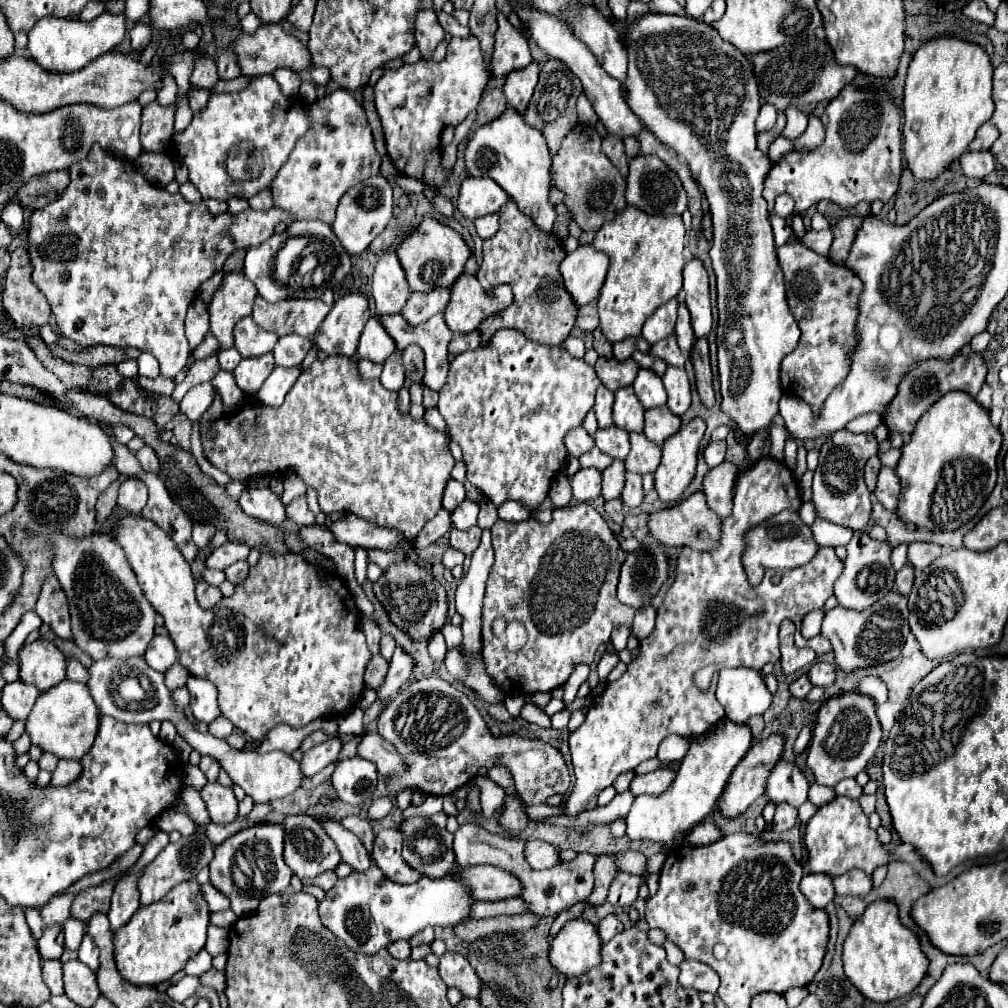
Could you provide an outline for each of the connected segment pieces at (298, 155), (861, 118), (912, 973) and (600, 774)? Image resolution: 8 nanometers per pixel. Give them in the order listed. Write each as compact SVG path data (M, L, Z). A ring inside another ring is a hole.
M342 88L334 90L326 97L308 104L306 110L310 120L310 130L296 142L286 164L280 168L274 182L270 184L270 192L272 192L274 206L288 212L292 222L318 220L330 226L334 222L334 208L338 208L338 200L346 194L346 190L354 188L354 184L360 184L362 180L376 176L380 172L382 160L374 148L374 140L372 140L370 126L366 122L364 108L348 90L342 90Z
M852 84L842 88L842 92L832 98L822 114L822 124L826 130L822 148L814 152L790 152L782 160L772 164L764 180L764 200L768 202L768 212L772 212L774 198L778 194L790 194L794 198L796 214L808 210L820 200L832 200L840 208L852 208L858 202L888 202L896 194L902 174L902 114L898 114L898 108L894 108L894 104L890 102L892 100L888 98L888 94L880 96L870 92L858 92Z
M890 900L874 902L854 922L844 942L844 974L864 998L874 1002L890 1002L910 994L926 976L928 958L920 948L918 936L900 922L898 906Z
M760 458L752 470L738 476L732 514L722 522L720 548L714 552L696 552L692 548L684 548L680 552L674 582L668 588L662 606L658 608L656 630L648 638L640 640L636 660L632 660L628 664L628 670L622 674L622 678L608 684L604 694L594 700L594 708L590 708L590 712L586 714L586 722L578 730L570 732L568 744L570 744L572 764L574 764L574 772L576 772L576 784L574 784L572 794L566 800L568 816L596 808L598 794L604 788L612 786L612 782L616 780L618 774L622 774L626 770L634 770L640 762L654 758L658 744L666 736L678 734L684 738L696 738L696 736L702 736L708 730L712 730L718 722L722 722L724 712L714 696L716 684L718 684L718 672L712 678L710 694L694 694L694 690L688 690L688 688L692 688L692 676L696 670L706 668L706 666L720 666L720 668L744 666L744 668L752 668L752 670L760 672L764 664L776 664L778 662L778 626L780 626L780 620L784 620L784 618L790 618L796 624L800 646L812 648L818 656L832 650L830 642L824 636L804 638L800 634L800 626L808 612L820 610L824 606L824 602L834 592L834 582L842 574L842 562L838 560L834 548L818 548L818 558L814 558L806 566L784 572L780 584L774 584L774 588L770 584L770 592L752 588L748 584L746 572L742 568L746 532L754 530L760 522L766 522L768 516L774 516L782 510L800 512L800 508L802 508L796 478L786 466L780 466L780 464L782 462L778 462L774 458Z

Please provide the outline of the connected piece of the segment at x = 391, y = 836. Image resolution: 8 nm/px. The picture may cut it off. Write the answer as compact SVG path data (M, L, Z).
M380 830L374 842L372 858L376 866L384 872L384 876L390 876L390 880L398 884L412 884L420 878L416 870L412 870L400 856L402 848L402 834L398 830Z

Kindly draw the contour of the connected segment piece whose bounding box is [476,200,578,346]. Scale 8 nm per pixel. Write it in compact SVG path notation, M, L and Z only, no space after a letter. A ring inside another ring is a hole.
M508 200L500 210L500 228L498 232L484 240L482 254L484 260L476 272L476 278L487 291L496 283L510 284L514 292L514 302L510 308L486 318L478 330L500 330L500 328L516 328L524 330L526 338L536 340L546 346L560 346L568 336L572 326L576 324L576 304L564 288L564 280L560 276L560 262L566 256L562 242L554 234L540 232L540 228L526 214L518 210L514 200Z

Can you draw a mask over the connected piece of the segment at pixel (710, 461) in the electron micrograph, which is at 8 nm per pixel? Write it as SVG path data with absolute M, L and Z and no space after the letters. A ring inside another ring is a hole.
M710 442L708 448L704 450L704 460L710 468L716 468L718 464L722 464L726 454L726 442Z

